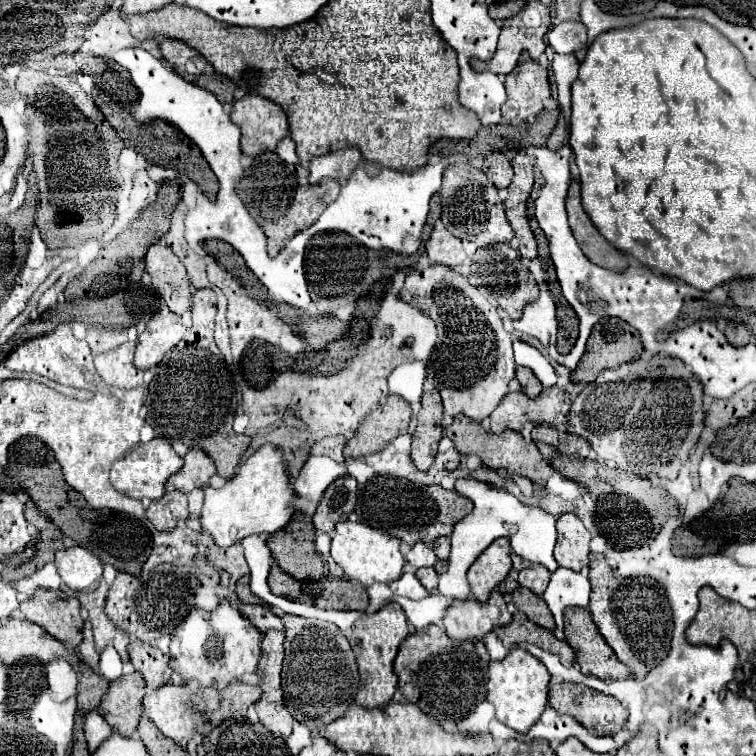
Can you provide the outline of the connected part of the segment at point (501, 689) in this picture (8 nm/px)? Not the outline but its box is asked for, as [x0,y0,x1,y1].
[487,648,549,734]

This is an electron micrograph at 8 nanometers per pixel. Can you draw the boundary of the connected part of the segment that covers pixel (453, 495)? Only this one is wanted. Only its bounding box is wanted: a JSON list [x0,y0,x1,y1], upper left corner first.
[357,476,473,546]

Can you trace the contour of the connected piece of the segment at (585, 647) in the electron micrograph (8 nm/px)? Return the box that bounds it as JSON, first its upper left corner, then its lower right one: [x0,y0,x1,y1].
[565,608,629,680]

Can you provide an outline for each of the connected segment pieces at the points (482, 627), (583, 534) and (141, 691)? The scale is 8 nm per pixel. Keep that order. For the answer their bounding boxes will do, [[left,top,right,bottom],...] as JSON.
[[443,590,511,640],[555,512,591,572],[99,672,145,736]]

